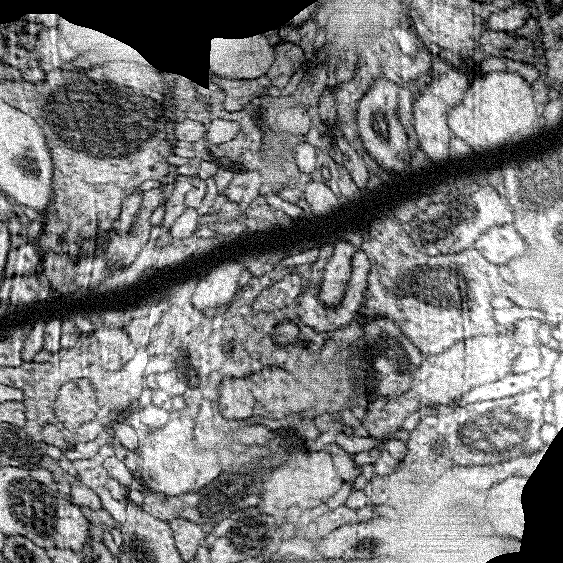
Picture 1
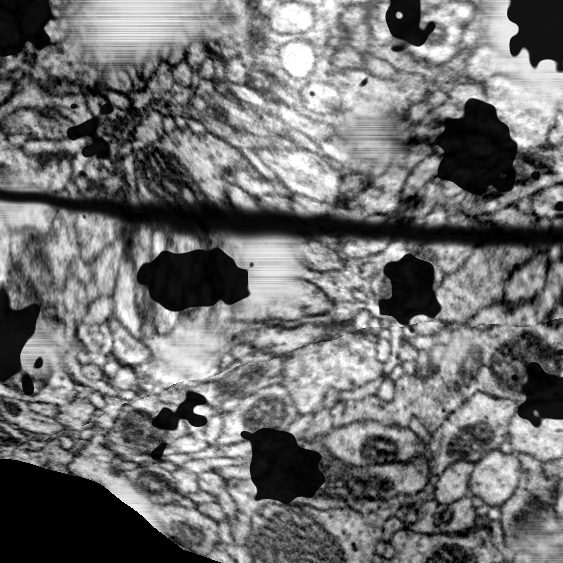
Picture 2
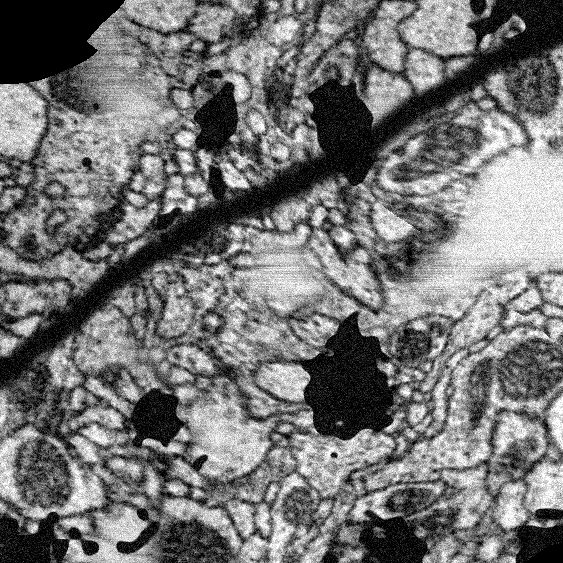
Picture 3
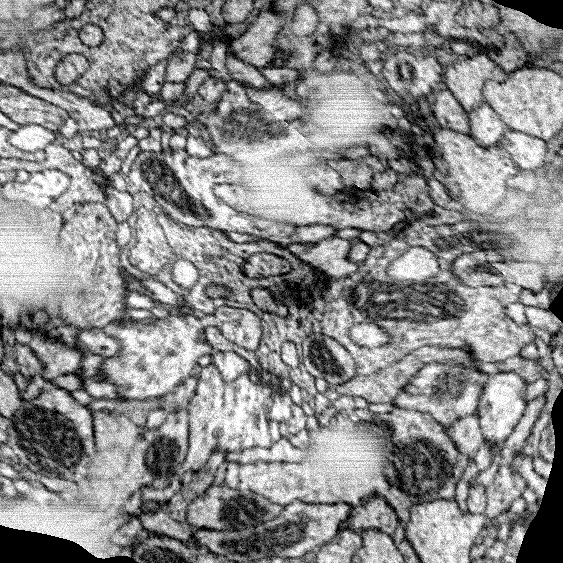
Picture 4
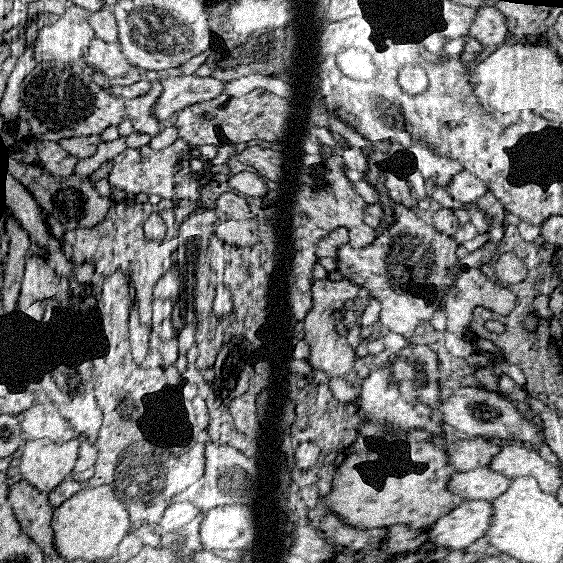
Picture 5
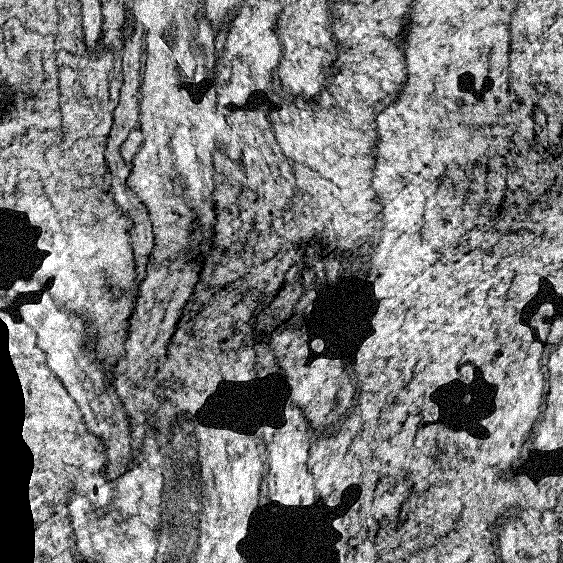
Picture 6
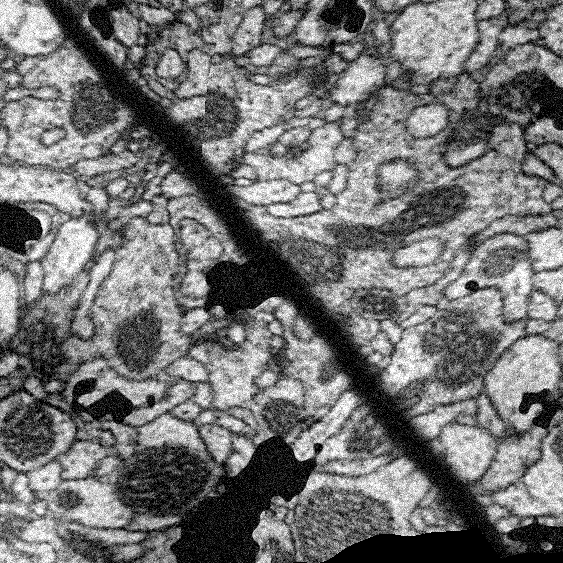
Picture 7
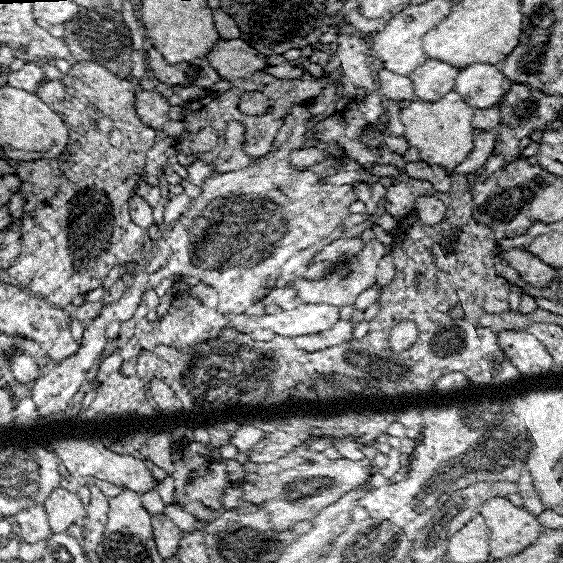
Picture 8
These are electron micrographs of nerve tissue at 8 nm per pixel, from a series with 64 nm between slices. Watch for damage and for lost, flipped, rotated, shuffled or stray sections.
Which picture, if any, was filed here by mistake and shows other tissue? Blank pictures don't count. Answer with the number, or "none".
6

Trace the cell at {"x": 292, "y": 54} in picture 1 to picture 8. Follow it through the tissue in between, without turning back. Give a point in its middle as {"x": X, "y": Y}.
{"x": 234, "y": 60}

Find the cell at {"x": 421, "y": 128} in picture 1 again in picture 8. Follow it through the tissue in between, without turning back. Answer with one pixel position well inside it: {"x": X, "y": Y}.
{"x": 397, "y": 45}

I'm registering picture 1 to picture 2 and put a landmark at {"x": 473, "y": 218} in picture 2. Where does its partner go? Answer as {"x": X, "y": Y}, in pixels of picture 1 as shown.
{"x": 430, "y": 254}

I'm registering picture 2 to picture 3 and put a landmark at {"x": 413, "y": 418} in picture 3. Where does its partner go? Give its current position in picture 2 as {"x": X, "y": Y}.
{"x": 404, "y": 351}

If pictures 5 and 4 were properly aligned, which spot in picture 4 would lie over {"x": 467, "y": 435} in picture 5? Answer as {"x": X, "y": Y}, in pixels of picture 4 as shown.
{"x": 430, "y": 100}

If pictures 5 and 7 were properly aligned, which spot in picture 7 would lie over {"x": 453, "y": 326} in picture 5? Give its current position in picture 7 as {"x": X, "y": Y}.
{"x": 242, "y": 66}

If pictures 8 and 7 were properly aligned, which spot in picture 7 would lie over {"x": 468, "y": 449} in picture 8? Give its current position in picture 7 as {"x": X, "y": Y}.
{"x": 431, "y": 370}

